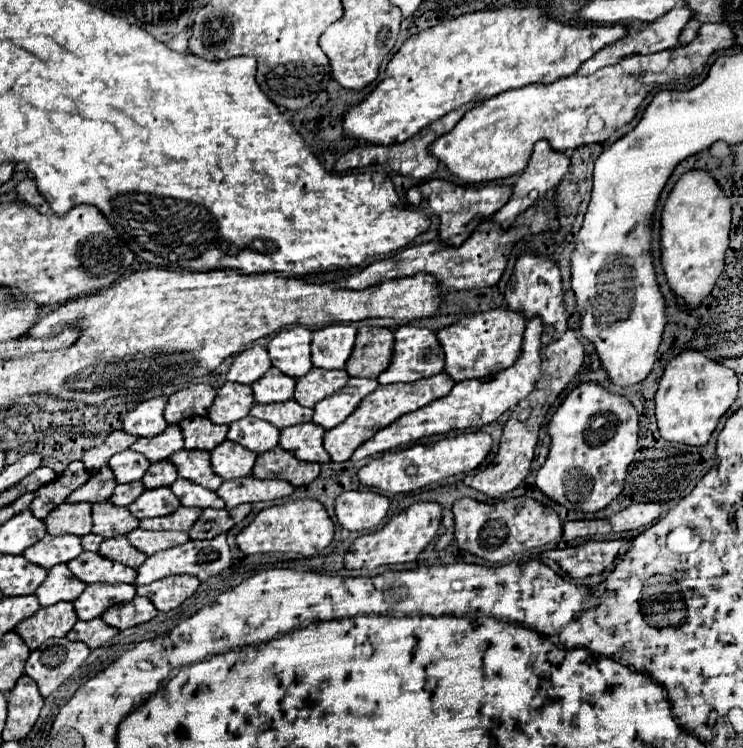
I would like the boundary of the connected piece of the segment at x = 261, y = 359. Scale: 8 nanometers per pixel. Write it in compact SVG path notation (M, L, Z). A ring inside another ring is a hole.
M260 345L248 347L244 349L244 353L240 353L232 367L228 369L226 379L228 381L236 381L236 383L244 383L244 385L252 385L254 381L258 381L268 369L272 367L268 351Z

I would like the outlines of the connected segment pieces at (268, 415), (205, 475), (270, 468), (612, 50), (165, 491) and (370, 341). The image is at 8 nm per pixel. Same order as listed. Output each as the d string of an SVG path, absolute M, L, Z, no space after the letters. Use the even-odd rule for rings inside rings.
M290 399L290 401L282 401L282 403L268 403L268 405L254 403L252 409L250 409L250 415L258 417L258 419L264 419L278 429L284 429L284 427L290 427L290 425L310 421L312 419L312 409L302 407L300 403Z
M182 449L182 451L176 451L170 459L178 469L178 477L200 483L202 487L208 487L214 491L222 485L222 479L216 473L212 473L208 451L186 451L186 449Z
M282 447L258 455L258 461L252 469L252 475L256 479L284 479L290 481L294 487L310 485L318 477L318 473L318 463L298 461L292 453L284 451Z
M676 7L676 9L672 9L668 15L656 19L654 23L646 23L640 31L632 31L632 33L628 33L626 37L618 39L616 43L610 43L610 45L606 45L604 49L600 49L594 57L590 57L588 61L582 63L582 67L578 69L578 75L592 75L592 73L596 73L598 69L606 67L606 65L614 65L614 63L618 63L620 59L624 59L624 57L628 57L628 55L648 55L648 53L672 49L672 47L676 47L676 45L680 43L678 37L680 37L682 29L686 27L686 23L688 23L690 19L692 19L692 11L690 11L688 7Z
M156 487L152 491L144 491L134 503L130 503L128 511L138 519L146 519L146 517L170 515L178 507L180 501L176 501L170 487Z
M360 327L356 335L356 345L352 349L352 357L346 361L346 373L350 377L370 377L376 379L392 359L394 335L390 329L374 329Z

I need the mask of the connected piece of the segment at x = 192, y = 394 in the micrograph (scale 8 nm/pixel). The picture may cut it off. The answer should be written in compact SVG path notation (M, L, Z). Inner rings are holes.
M204 383L176 391L168 399L168 405L164 409L164 419L166 419L166 423L174 425L186 417L206 415L214 397L216 397L216 389L210 385L204 385Z

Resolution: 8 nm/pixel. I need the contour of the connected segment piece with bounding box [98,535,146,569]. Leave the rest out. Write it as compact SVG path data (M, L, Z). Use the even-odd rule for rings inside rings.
M116 535L112 539L104 539L100 543L100 549L98 549L100 555L104 555L106 559L112 559L112 561L118 561L118 563L124 563L132 569L138 569L144 561L146 561L146 555L140 553L138 549L134 549L128 541L126 535Z

